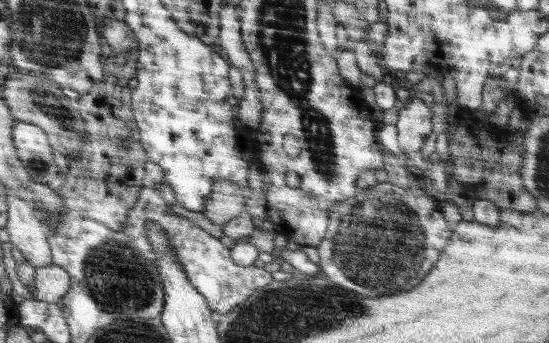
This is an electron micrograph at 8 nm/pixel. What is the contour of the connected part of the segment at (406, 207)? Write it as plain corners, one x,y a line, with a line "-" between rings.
383,182
367,188
365,192
355,194
355,198
339,201
330,208
328,214
330,226
327,237
316,246
320,254
318,263
321,268
320,274
347,290
367,294
369,298
389,296
415,288
423,280
423,276
433,268
433,264
441,255
441,250
452,236
452,229
447,226
441,210
433,204
433,198
419,187
403,190
395,184

